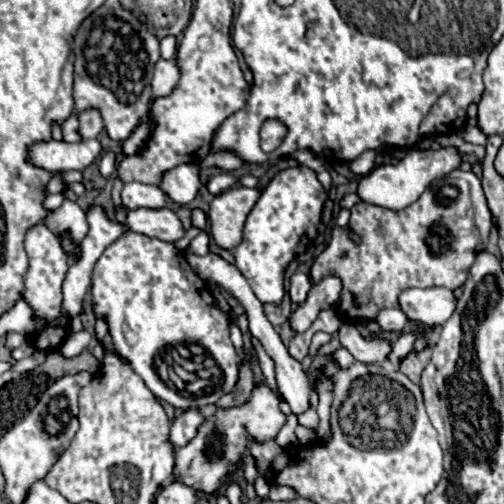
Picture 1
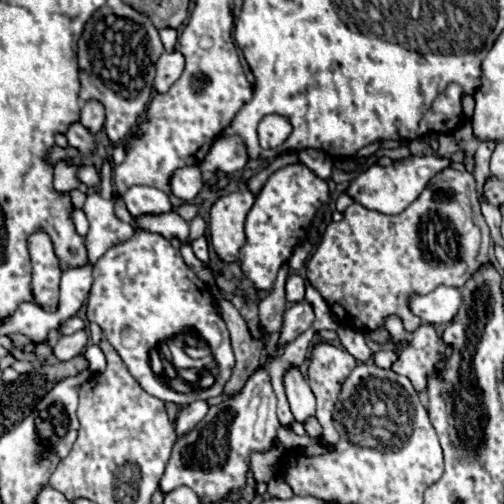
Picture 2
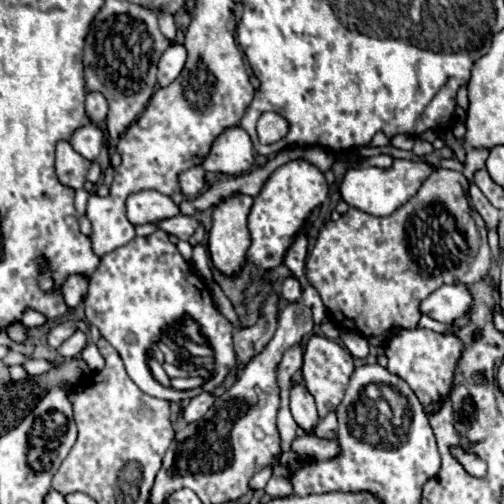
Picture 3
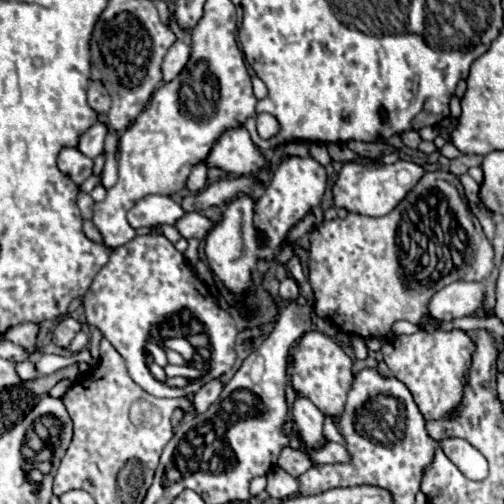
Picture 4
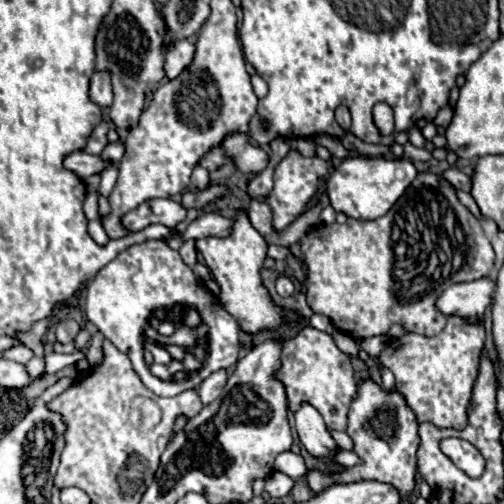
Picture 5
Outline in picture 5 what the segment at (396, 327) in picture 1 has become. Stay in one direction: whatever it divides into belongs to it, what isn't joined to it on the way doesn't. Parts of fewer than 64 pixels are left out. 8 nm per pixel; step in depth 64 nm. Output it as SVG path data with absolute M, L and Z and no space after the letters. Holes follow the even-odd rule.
M450 316L446 328L432 338L412 332L398 340L390 340L380 354L380 362L396 376L398 390L416 412L418 422L432 422L440 428L464 428L482 348L484 328L470 326L464 318Z

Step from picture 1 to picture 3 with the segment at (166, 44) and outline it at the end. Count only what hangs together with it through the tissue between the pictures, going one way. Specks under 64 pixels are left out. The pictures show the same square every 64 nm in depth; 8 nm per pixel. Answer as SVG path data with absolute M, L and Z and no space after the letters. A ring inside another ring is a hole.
M160 14L160 30L166 36L166 40L174 42L174 38L176 38L176 24L174 24L170 14Z

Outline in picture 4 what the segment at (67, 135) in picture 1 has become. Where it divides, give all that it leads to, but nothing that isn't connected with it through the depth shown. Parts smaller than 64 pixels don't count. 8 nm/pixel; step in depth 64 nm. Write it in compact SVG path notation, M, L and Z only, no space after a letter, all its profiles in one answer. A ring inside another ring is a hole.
M96 122L94 126L90 126L90 128L80 136L76 148L78 148L84 156L88 156L88 158L96 158L96 156L102 154L102 150L104 150L104 136L106 136L106 132L108 132L106 126L100 124L100 122Z

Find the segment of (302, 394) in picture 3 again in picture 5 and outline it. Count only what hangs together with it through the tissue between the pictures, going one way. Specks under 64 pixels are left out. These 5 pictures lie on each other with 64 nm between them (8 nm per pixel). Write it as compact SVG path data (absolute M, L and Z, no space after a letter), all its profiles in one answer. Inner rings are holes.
M302 404L294 412L294 418L300 442L306 446L306 450L324 462L330 462L336 450L336 442L332 440L320 412L312 404Z

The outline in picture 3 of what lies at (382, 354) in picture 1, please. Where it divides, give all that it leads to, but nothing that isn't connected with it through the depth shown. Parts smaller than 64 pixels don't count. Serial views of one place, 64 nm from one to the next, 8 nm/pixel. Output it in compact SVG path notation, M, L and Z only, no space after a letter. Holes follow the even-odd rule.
M342 330L340 338L354 358L366 358L368 356L368 340L362 334L352 332L352 330Z

